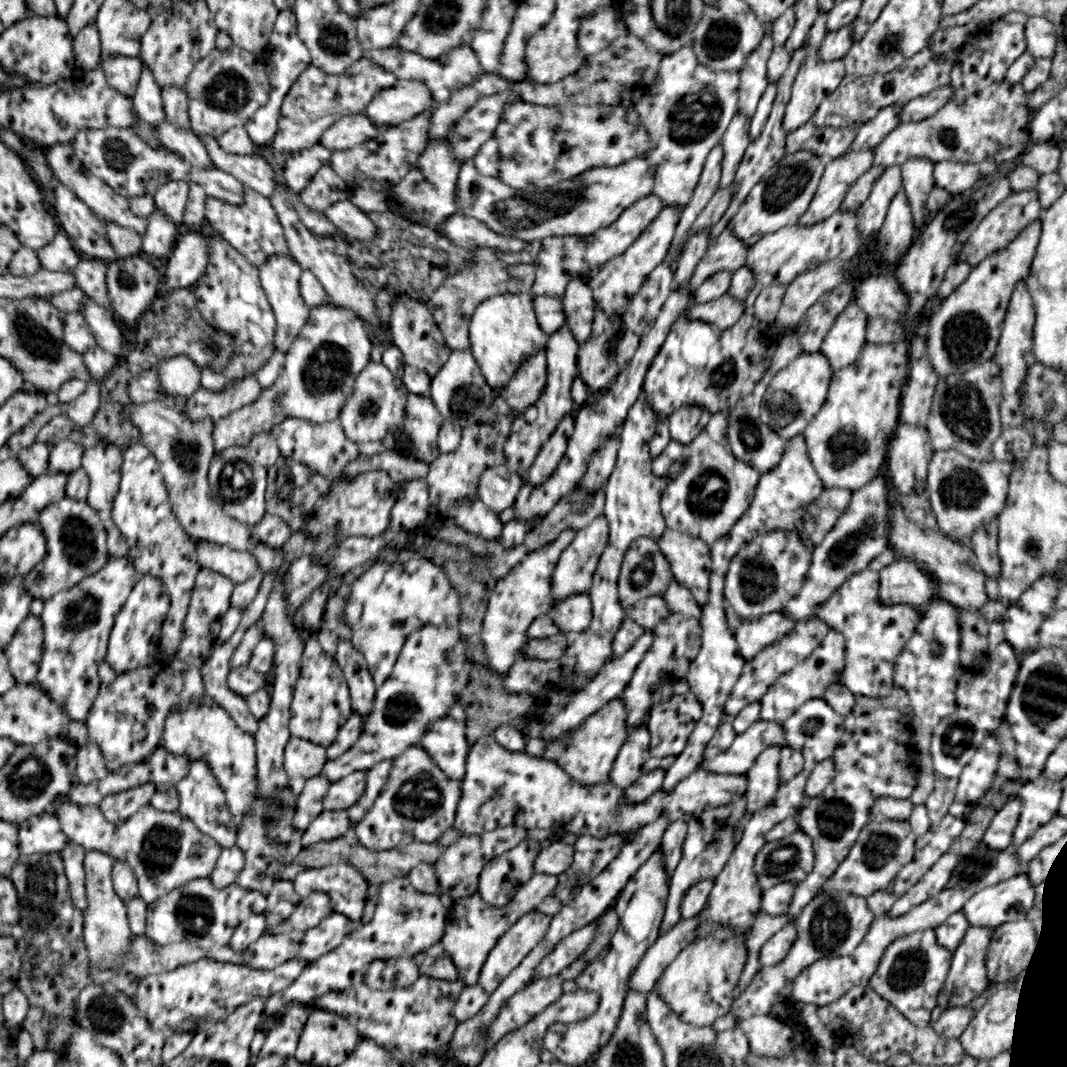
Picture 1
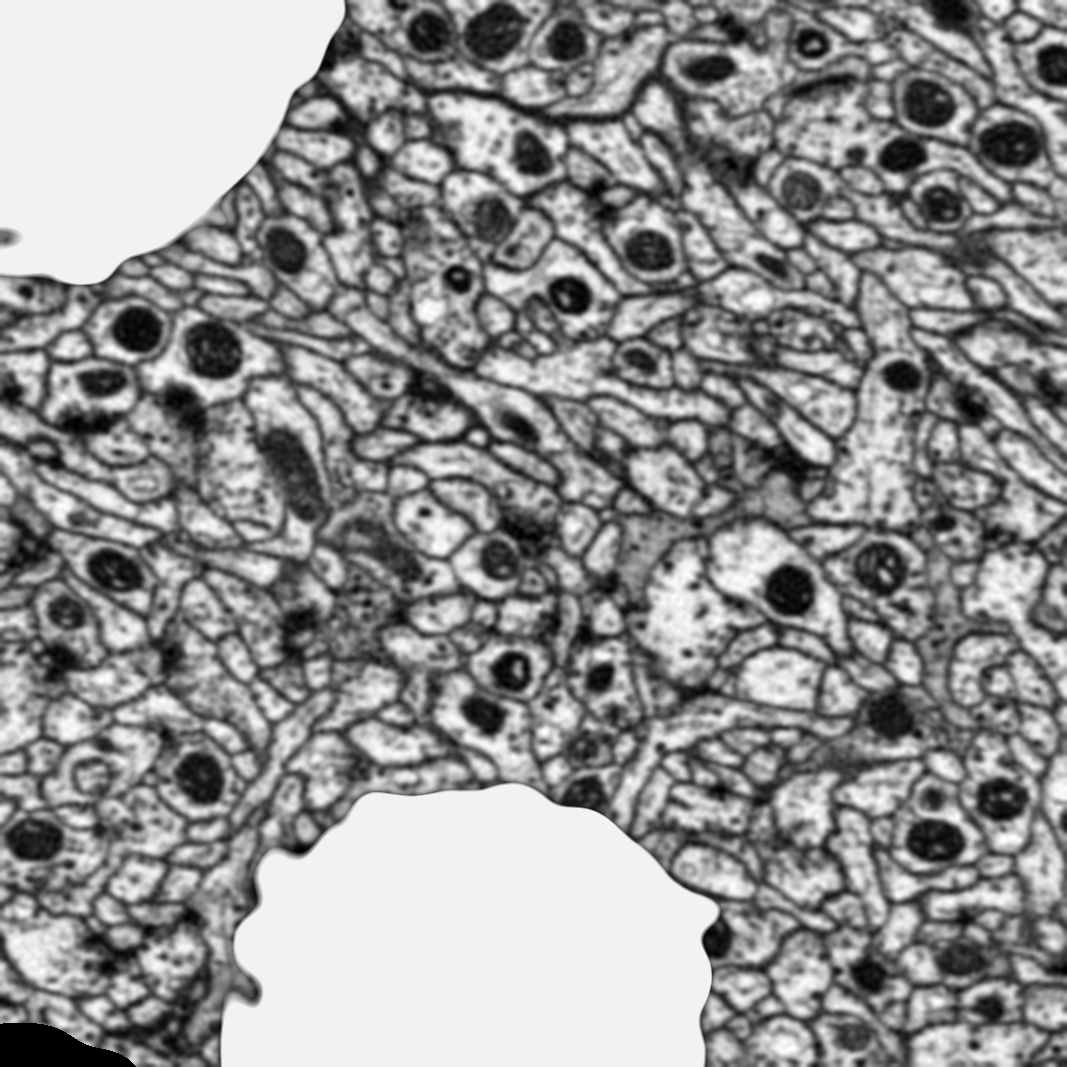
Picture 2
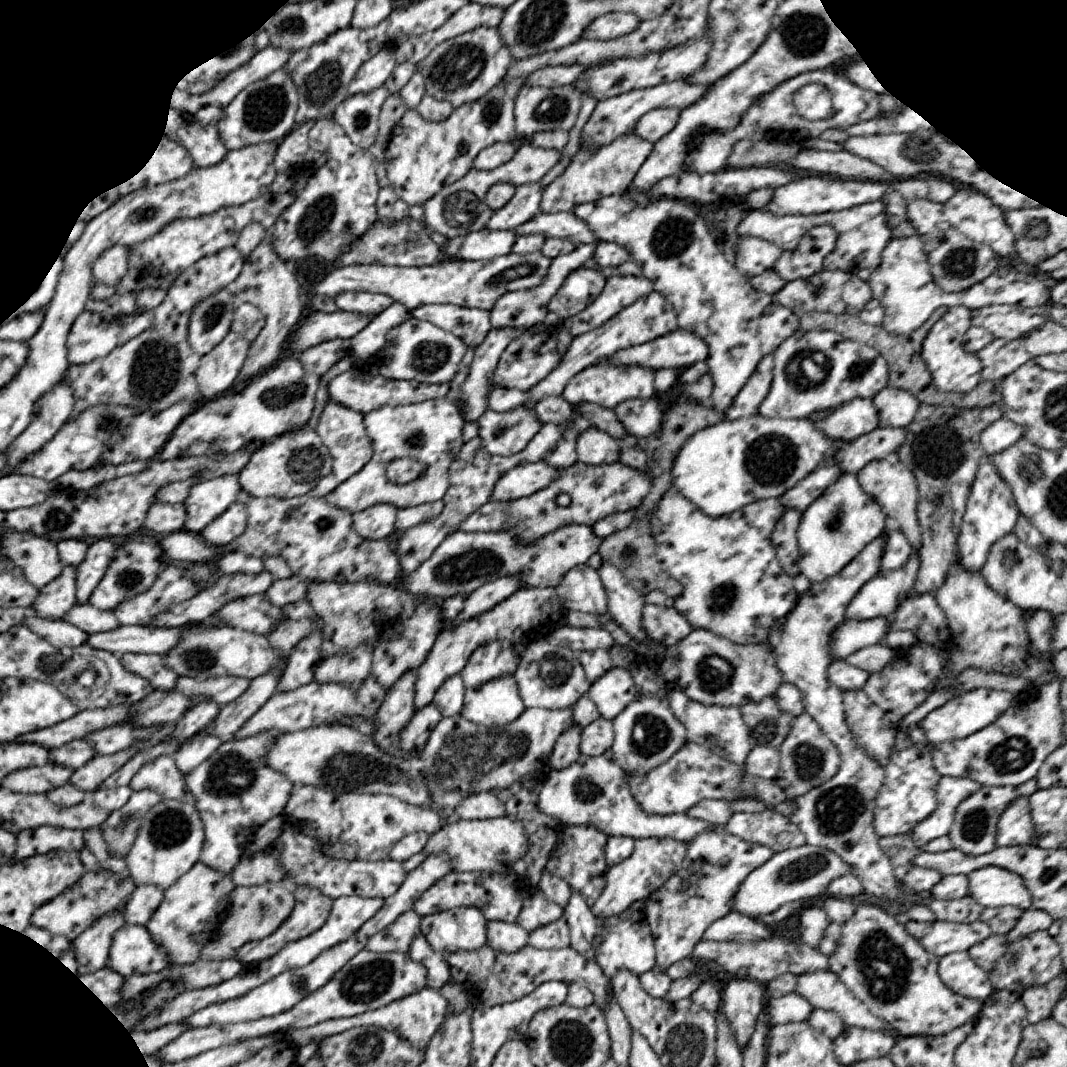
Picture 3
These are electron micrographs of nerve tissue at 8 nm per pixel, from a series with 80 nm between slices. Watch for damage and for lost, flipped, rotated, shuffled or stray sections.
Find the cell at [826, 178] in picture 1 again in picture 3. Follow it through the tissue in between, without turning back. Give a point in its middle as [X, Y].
[204, 603]

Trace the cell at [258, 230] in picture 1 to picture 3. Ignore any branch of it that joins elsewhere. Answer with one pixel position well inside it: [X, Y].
[627, 942]

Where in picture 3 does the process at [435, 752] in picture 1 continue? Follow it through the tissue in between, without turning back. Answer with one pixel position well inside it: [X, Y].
[754, 391]

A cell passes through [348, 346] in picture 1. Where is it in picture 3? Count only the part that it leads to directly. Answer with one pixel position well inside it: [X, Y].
[697, 773]

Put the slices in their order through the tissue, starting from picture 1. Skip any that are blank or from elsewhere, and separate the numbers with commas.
1, 2, 3

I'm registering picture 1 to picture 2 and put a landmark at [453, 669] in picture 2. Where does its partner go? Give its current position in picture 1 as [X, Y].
[364, 342]

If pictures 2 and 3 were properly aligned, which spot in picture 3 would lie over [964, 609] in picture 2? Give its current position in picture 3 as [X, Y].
[899, 326]

